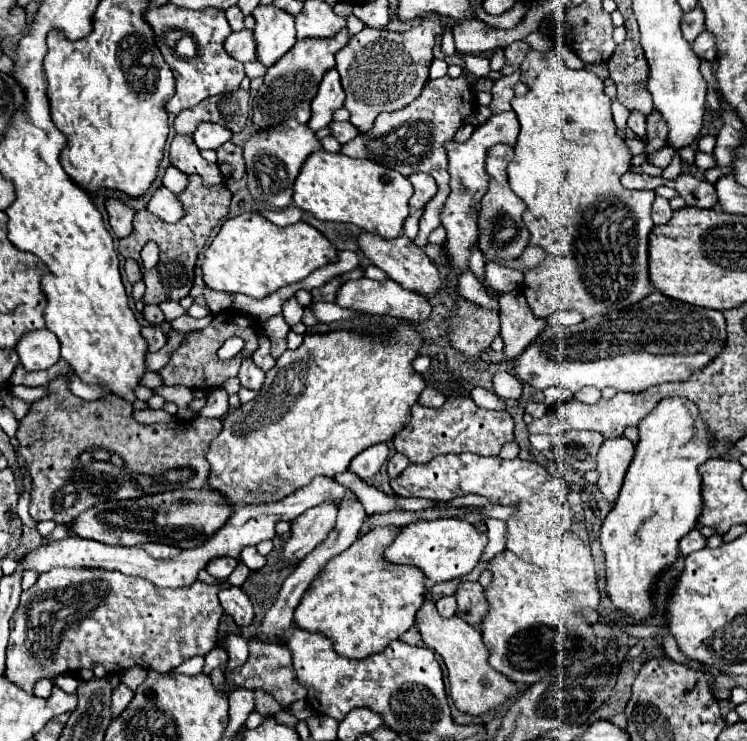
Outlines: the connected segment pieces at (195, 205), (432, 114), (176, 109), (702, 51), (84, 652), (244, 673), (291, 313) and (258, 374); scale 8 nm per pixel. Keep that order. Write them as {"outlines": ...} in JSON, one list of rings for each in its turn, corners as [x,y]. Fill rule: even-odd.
{"outlines":[[[[198,174],[188,176],[188,186],[176,194],[178,202],[184,208],[184,218],[176,224],[166,224],[162,218],[148,210],[140,210],[134,220],[134,230],[130,236],[120,240],[120,254],[124,258],[134,258],[140,262],[140,250],[146,242],[156,242],[160,248],[160,262],[156,268],[142,268],[146,282],[146,304],[160,304],[162,300],[180,300],[188,296],[194,284],[194,266],[198,260],[198,252],[204,248],[212,228],[216,228],[222,220],[230,216],[230,192],[228,190],[206,190],[202,186],[202,178]]],[[[462,74],[458,78],[438,78],[428,80],[420,98],[410,102],[406,108],[396,112],[380,114],[374,122],[372,132],[358,134],[354,140],[342,146],[342,154],[352,158],[368,158],[386,168],[394,168],[404,176],[414,172],[430,174],[438,184],[438,194],[424,206],[424,214],[420,218],[420,232],[414,244],[424,250],[428,244],[428,234],[440,226],[440,212],[450,194],[450,172],[448,172],[448,152],[446,144],[454,138],[454,134],[466,124],[466,118],[478,110],[476,92],[468,82],[468,76]]],[[[166,4],[160,8],[150,8],[146,12],[146,20],[154,28],[158,48],[162,50],[168,66],[174,70],[176,76],[176,94],[168,100],[166,110],[170,114],[180,114],[182,110],[188,110],[202,102],[208,96],[234,92],[240,88],[240,82],[244,78],[244,64],[234,60],[224,50],[224,40],[232,34],[232,28],[228,24],[226,12],[220,8],[204,8],[204,10],[186,10],[178,8],[174,4]],[[188,34],[196,44],[194,58],[178,56],[176,54],[176,42]]],[[[704,30],[692,44],[692,50],[696,52],[698,58],[702,60],[716,60],[716,36],[708,30]]],[[[52,568],[40,574],[32,588],[22,592],[20,606],[10,620],[4,676],[26,694],[34,694],[34,686],[42,678],[74,674],[82,668],[92,670],[96,664],[102,664],[108,674],[120,674],[132,666],[170,672],[192,656],[206,656],[216,646],[218,622],[224,614],[218,592],[220,584],[206,584],[200,580],[190,586],[160,588],[142,576],[128,576],[118,570]]],[[[254,638],[248,640],[250,642],[250,662],[246,662],[246,666],[242,666],[242,670],[234,670],[234,674],[226,674],[228,682],[248,688],[248,690],[256,690],[256,688],[266,688],[270,694],[274,694],[274,698],[286,708],[288,704],[306,698],[306,690],[304,686],[298,684],[294,672],[292,672],[292,660],[290,660],[290,652],[288,648],[282,644],[278,646],[278,642],[254,642]]],[[[290,298],[290,300],[284,302],[284,306],[282,306],[282,316],[284,316],[284,320],[286,320],[288,326],[294,326],[294,324],[302,322],[304,308],[302,308],[294,298]]],[[[252,360],[242,362],[238,378],[240,378],[242,386],[248,388],[248,390],[256,390],[256,392],[262,390],[262,384],[264,384],[264,372],[262,372]]]]}

